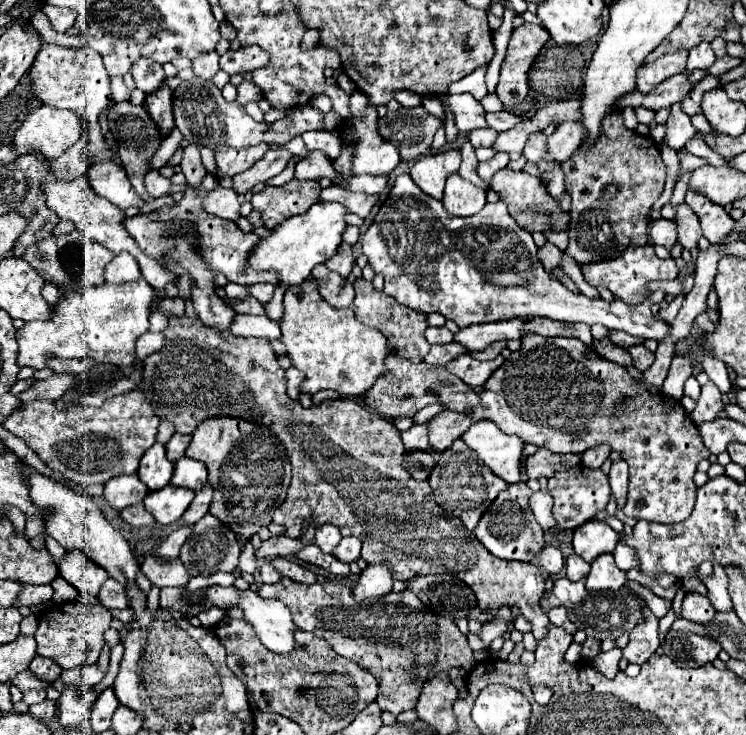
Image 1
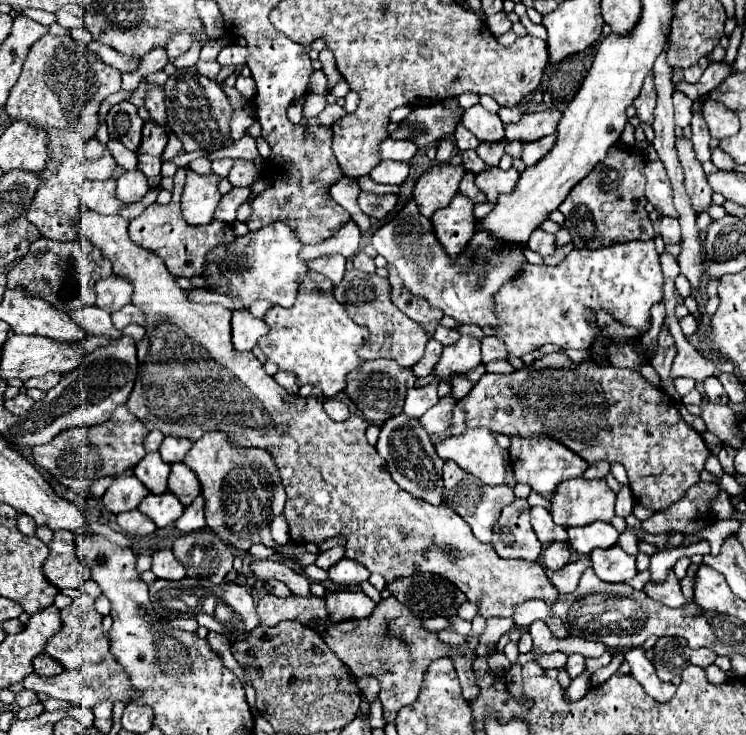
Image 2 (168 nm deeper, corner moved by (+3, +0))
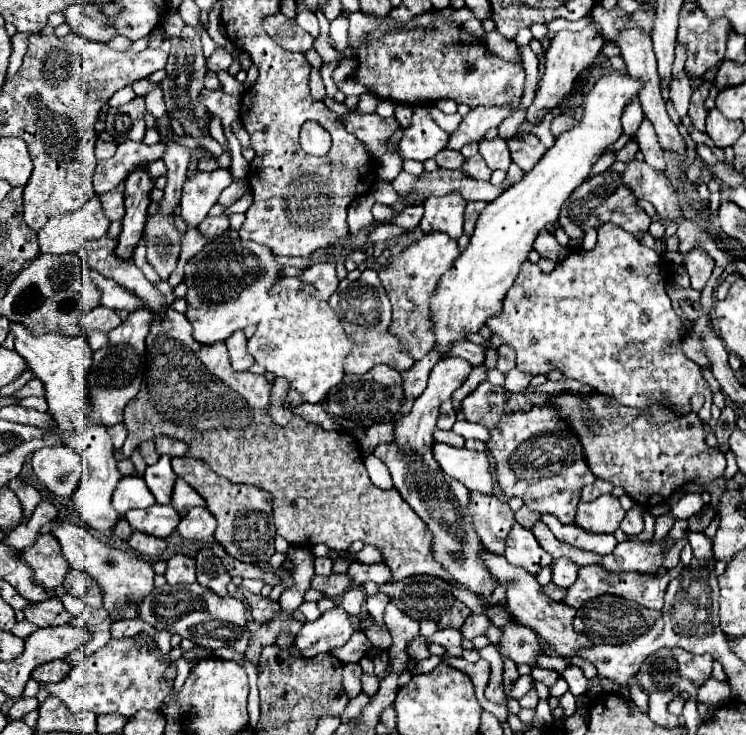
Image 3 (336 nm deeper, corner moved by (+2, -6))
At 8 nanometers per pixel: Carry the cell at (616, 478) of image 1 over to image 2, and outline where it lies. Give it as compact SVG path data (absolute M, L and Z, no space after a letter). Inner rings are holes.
M624 486L618 494L618 500L616 500L616 516L620 518L626 518L632 514L632 506L634 506L634 498L632 498L632 492L628 486Z

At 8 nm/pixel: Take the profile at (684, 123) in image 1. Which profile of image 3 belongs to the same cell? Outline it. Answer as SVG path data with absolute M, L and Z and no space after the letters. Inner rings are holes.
M681 46L675 48L675 64L673 64L673 74L677 74L671 82L671 102L677 110L677 114L683 118L689 110L689 98L691 98L691 80L687 78L685 70L683 70L683 64L685 64L685 50L681 50Z

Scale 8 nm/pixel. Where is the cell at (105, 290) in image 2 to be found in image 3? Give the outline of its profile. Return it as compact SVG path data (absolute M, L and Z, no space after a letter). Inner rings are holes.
M95 306L93 310L89 310L89 312L81 318L83 334L87 334L89 330L109 332L109 330L117 328L119 324L121 324L121 318L117 316L117 312L115 312L113 308L107 308L107 306Z

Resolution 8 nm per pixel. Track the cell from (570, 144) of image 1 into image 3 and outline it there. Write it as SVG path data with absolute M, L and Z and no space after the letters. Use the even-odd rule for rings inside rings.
M531 134L515 136L507 144L509 144L513 162L525 172L529 172L541 160L541 156L547 152L547 146L537 136L531 136Z

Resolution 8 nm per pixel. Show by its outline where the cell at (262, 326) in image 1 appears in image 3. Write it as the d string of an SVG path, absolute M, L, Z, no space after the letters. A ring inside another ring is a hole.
M237 330L237 334L231 334L227 340L227 350L229 350L229 358L235 370L249 370L249 366L255 362L253 356L247 352L247 336L243 330Z

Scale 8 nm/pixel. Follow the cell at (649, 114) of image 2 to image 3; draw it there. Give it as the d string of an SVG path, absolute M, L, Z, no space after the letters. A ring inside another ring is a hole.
M643 118L637 134L637 144L639 144L639 150L643 152L645 156L645 162L649 166L657 166L661 170L665 170L665 158L663 158L663 150L661 150L661 144L657 140L657 134L655 134L655 128L653 124L649 122L649 118Z

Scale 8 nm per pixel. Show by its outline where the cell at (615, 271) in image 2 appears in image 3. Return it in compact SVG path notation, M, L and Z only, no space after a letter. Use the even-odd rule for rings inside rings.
M601 226L599 240L593 250L573 250L565 262L559 262L551 274L541 272L537 264L523 262L513 286L509 288L501 314L487 320L487 328L511 346L517 354L517 366L521 372L547 374L551 366L565 372L567 378L581 380L593 390L613 396L623 406L647 408L649 398L655 398L663 406L679 406L685 414L691 412L691 396L703 394L705 404L697 412L703 422L711 420L711 388L701 376L699 366L685 358L681 350L681 322L675 314L671 300L665 292L669 270L663 258L643 246L633 234L625 234L619 226ZM641 312L649 314L649 322L641 324Z

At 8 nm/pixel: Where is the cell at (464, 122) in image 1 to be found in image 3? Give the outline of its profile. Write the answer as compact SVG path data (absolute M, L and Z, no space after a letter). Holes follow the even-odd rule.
M495 136L493 140L481 138L479 140L479 154L485 158L487 166L497 170L507 170L511 164L511 156L509 156L509 148L507 148L507 140L503 140L501 136Z

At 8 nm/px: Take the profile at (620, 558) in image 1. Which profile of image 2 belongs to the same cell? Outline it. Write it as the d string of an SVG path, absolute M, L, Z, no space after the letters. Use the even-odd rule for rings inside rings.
M626 530L620 534L620 540L618 544L628 552L628 554L638 554L638 544L640 544L640 538L632 532L632 530Z

